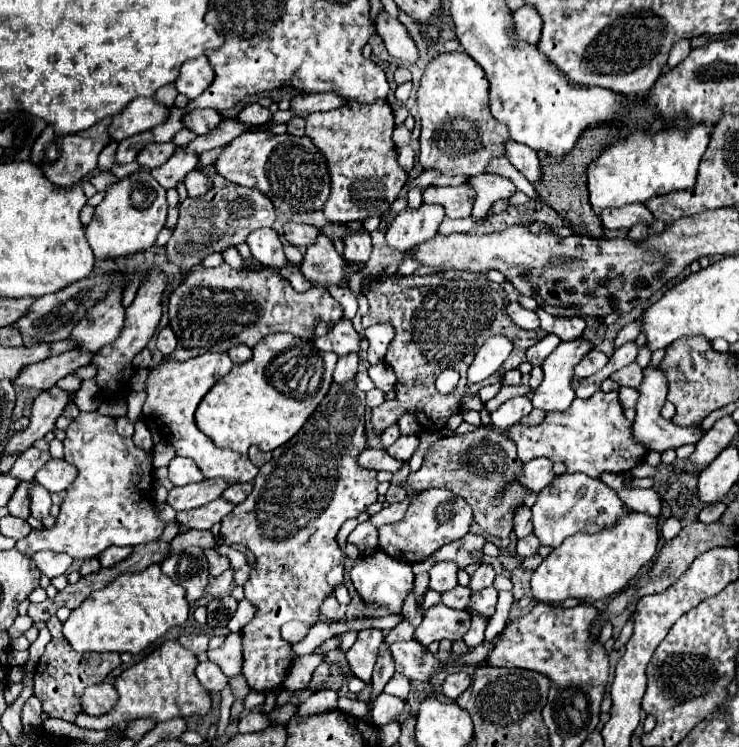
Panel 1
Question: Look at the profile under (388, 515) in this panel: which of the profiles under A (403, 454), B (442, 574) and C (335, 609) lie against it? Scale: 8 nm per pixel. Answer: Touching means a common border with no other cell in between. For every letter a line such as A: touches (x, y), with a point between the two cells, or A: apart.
A: apart
B: apart
C: apart

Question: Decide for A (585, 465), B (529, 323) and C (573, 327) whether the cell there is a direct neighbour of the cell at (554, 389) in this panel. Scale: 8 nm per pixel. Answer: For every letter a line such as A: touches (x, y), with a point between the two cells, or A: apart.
A: touches (564, 408)
B: apart
C: touches (571, 339)

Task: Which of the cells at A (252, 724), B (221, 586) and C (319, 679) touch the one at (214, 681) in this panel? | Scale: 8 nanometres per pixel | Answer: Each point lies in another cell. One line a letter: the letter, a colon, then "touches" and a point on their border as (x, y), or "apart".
A: apart
B: apart
C: apart

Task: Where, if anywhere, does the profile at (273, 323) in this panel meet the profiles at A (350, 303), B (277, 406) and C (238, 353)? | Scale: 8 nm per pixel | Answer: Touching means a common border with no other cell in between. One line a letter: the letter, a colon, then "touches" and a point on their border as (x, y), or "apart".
A: touches (334, 297)
B: touches (284, 332)
C: touches (239, 343)

